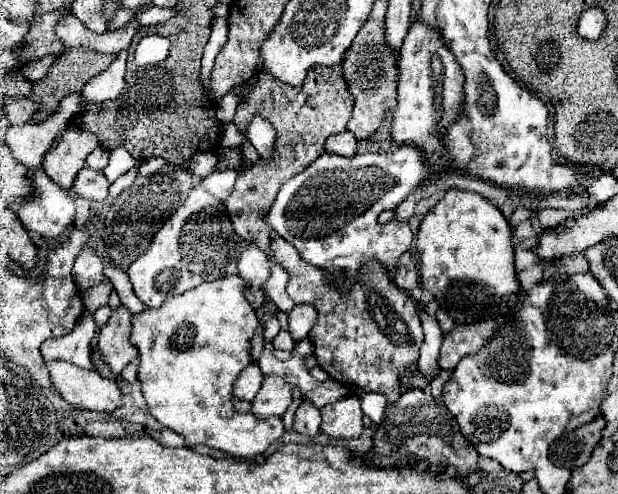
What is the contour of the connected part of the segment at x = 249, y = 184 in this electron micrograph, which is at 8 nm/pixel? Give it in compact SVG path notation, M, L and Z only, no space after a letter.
M340 65L314 67L306 75L306 81L300 87L284 85L284 83L272 79L268 73L262 73L260 81L256 85L248 85L248 95L238 105L234 125L240 131L244 131L244 127L250 123L250 119L254 115L262 115L278 131L278 135L276 135L278 143L276 143L272 161L258 161L252 167L240 167L242 153L238 149L226 149L226 159L222 159L222 163L218 165L218 169L234 167L238 173L236 187L226 201L226 211L230 215L230 221L232 221L238 237L242 237L248 243L254 243L268 257L272 257L272 249L270 249L272 229L262 219L264 211L274 203L282 181L304 171L318 155L322 155L324 141L332 133L340 133L346 129L346 123L352 115L352 105L354 105L354 101L348 93L348 85L342 77Z

